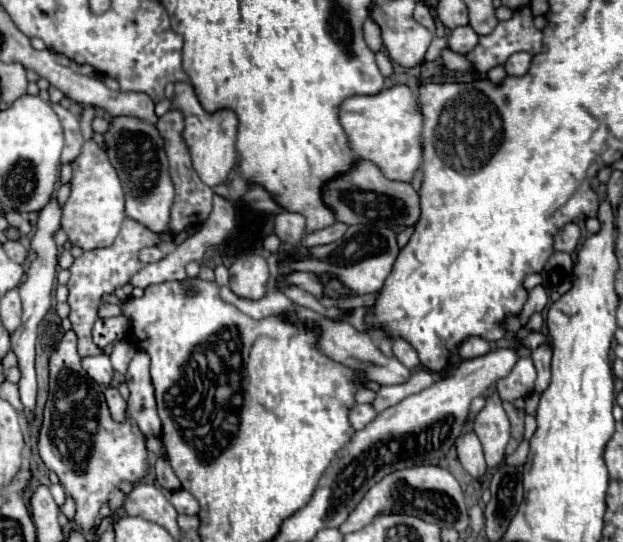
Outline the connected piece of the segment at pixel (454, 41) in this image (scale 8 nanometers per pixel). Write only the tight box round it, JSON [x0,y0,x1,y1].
[449,24,479,54]

